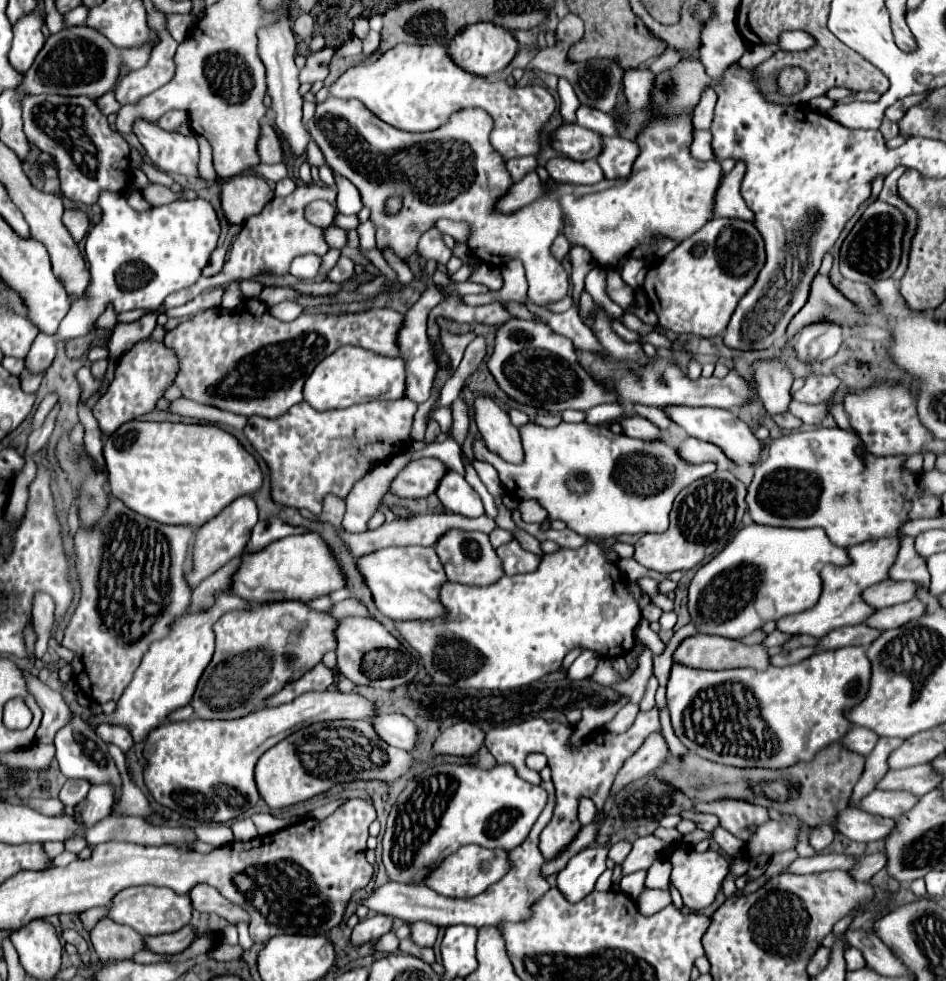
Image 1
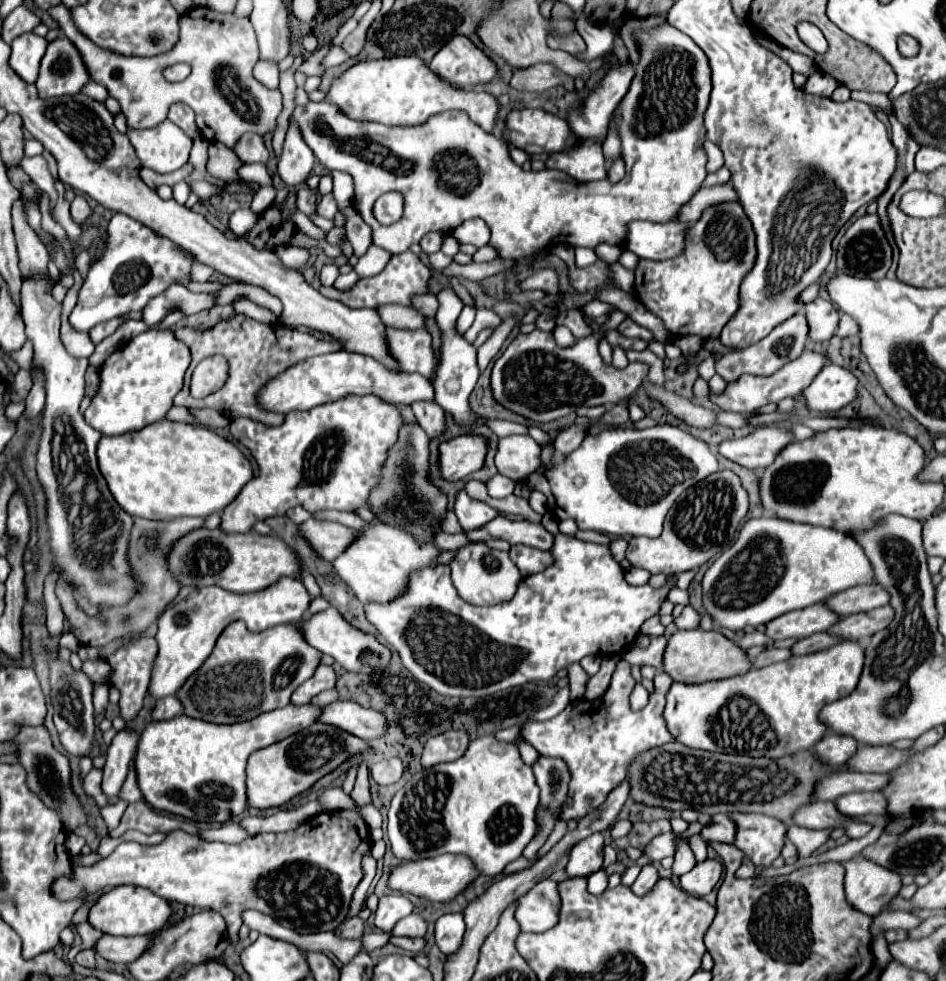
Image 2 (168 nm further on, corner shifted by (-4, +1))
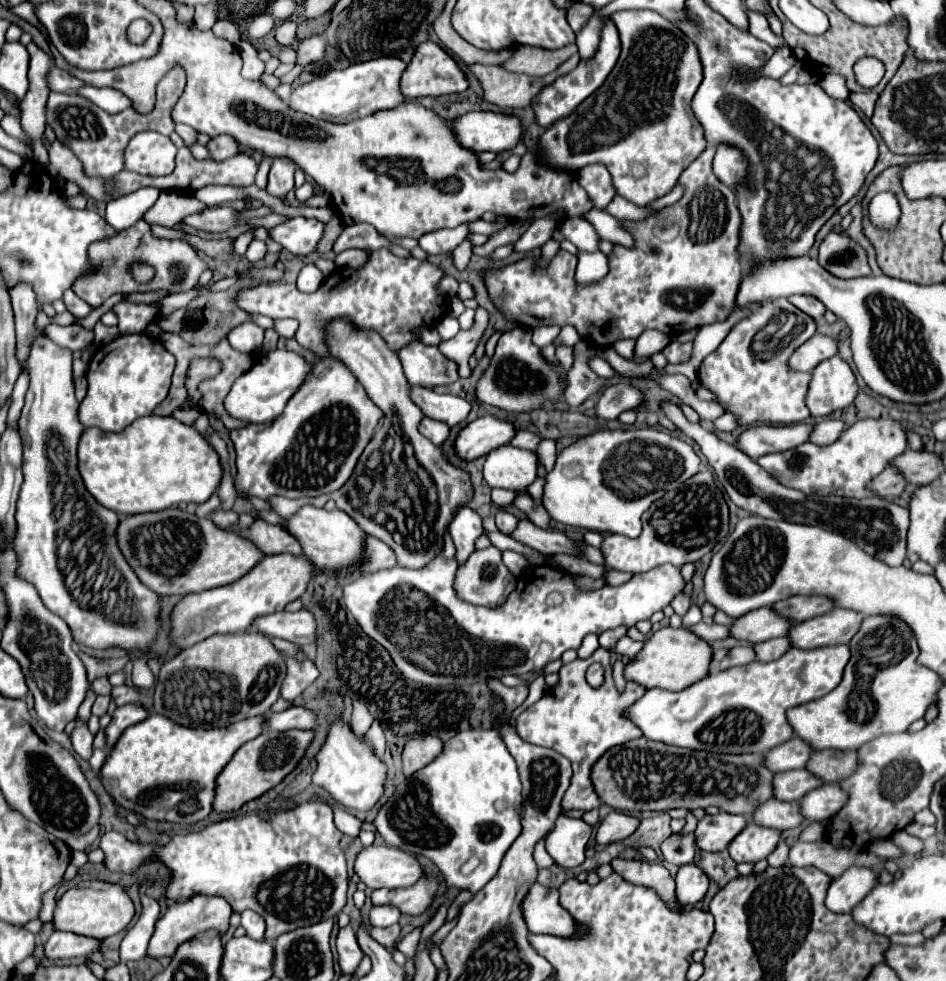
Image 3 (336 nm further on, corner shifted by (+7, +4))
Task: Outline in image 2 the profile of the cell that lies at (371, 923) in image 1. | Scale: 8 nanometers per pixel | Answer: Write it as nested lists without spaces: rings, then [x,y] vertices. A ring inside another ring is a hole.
[[[382,896],[378,902],[378,910],[376,910],[376,918],[374,924],[376,928],[390,932],[390,928],[404,916],[408,916],[414,910],[414,904],[406,898],[406,896]]]

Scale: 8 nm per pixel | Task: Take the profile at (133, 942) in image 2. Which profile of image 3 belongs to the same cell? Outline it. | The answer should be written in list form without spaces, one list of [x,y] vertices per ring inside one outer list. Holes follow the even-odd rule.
[[[55,931],[45,943],[47,959],[71,959],[85,957],[93,951],[103,951],[103,941],[93,937],[83,937],[67,931]]]

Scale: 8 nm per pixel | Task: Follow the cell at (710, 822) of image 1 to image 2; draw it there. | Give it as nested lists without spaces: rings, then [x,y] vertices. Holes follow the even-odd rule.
[[[716,814],[714,820],[702,828],[702,838],[706,842],[734,844],[734,836],[736,836],[736,824],[728,814]]]

